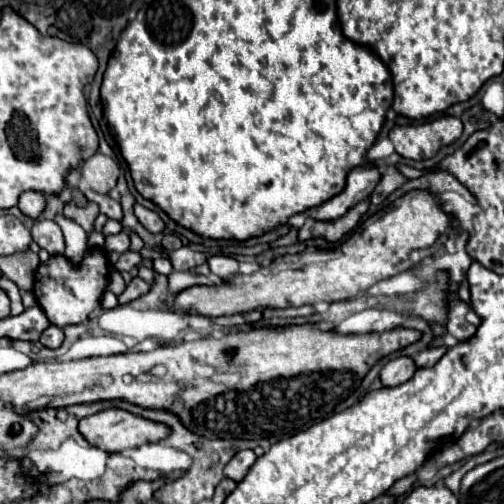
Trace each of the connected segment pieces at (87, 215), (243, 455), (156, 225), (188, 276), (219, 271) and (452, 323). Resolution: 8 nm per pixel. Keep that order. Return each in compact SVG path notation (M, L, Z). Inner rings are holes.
M68 203L66 209L64 209L64 217L76 221L86 233L92 233L92 225L94 225L94 219L100 215L100 207L96 203L90 203L88 207L80 209L76 207L74 203Z
M250 449L238 451L238 453L230 459L230 463L224 467L224 473L226 473L228 479L240 483L240 481L246 477L248 469L254 465L254 461L256 461L254 451L250 451Z
M134 205L134 213L136 213L136 217L138 217L138 221L150 231L150 233L160 233L160 231L164 231L164 223L162 223L162 219L154 213L154 211L150 211L150 209L146 209L146 207L142 207L142 205Z
M174 273L170 275L170 293L172 297L176 297L176 293L180 293L180 289L188 289L192 285L214 285L208 277L204 275L196 275L196 273Z
M220 255L218 257L210 257L208 265L210 265L210 271L216 277L220 277L222 281L226 281L238 269L238 261L236 259L232 259L232 257L220 257Z
M452 297L452 309L450 309L450 315L448 315L448 333L454 335L458 341L468 341L470 337L474 337L476 333L476 327L470 325L464 315L466 315L468 307L458 299L458 297Z

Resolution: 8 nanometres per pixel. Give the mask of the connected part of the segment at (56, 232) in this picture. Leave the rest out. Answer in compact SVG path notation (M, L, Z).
M46 219L36 221L32 227L32 239L52 255L64 253L64 235L56 221L46 221Z

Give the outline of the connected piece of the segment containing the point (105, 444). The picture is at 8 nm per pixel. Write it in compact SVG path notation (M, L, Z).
M110 407L110 409L104 409L104 411L92 415L92 417L84 417L80 421L80 433L88 439L90 445L96 445L96 447L106 449L110 453L118 453L118 451L124 451L130 447L140 447L144 443L162 441L172 433L172 429L160 421L152 421L152 419L146 419L140 415L134 415L134 413L120 409L120 407Z

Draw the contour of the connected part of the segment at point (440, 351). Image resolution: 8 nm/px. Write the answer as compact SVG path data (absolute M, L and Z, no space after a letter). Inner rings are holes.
M438 347L438 349L426 349L422 353L418 353L414 357L414 363L418 369L424 369L424 367L432 367L436 365L436 361L446 353L446 347Z

